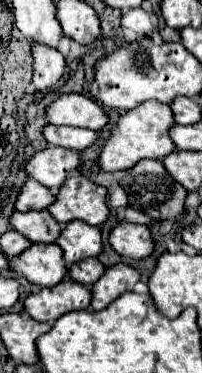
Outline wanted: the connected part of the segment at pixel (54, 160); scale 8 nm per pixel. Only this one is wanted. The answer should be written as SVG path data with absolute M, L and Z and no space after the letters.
M48 146L36 154L26 164L26 172L36 182L50 190L58 190L66 178L68 170L76 170L80 164L80 154L68 148Z

